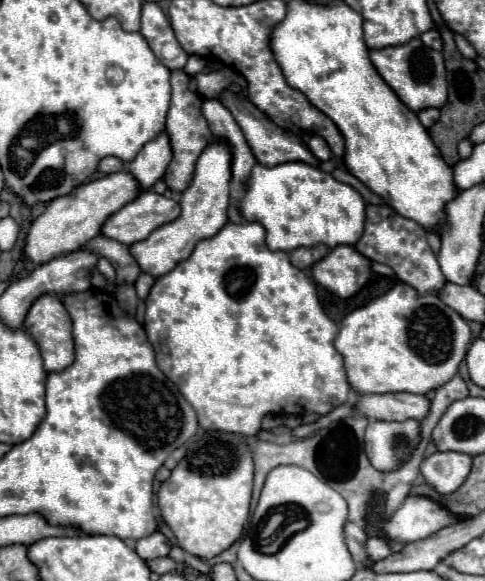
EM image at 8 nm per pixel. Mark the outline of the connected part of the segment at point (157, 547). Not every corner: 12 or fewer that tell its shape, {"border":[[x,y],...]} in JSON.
{"border":[[162,532],[140,538],[134,550],[142,560],[168,556],[170,540]]}

